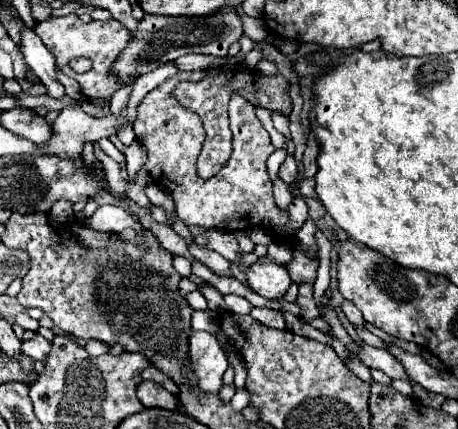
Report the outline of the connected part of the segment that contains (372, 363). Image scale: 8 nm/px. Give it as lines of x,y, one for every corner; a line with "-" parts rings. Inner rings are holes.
360,344
358,356
368,368
378,368
384,374
388,374
392,380
408,378
404,368
400,366
400,362
396,362
396,358
392,358
392,354
384,348
374,348
374,346
368,346
368,344

